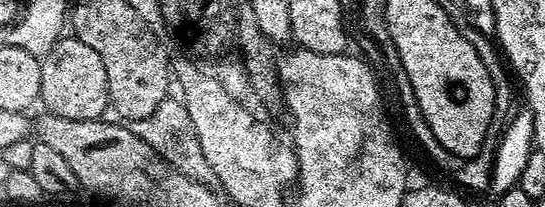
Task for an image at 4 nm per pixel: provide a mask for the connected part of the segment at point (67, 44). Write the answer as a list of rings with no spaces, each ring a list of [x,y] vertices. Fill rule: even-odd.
[[[63,38],[42,60],[40,76],[40,100],[47,113],[60,118],[84,118],[96,120],[107,111],[110,103],[108,94],[108,70],[100,62],[100,54],[77,38]]]

